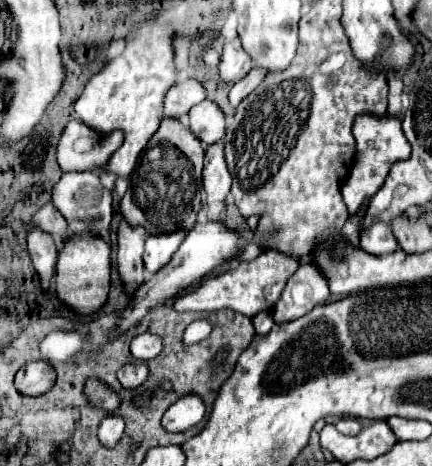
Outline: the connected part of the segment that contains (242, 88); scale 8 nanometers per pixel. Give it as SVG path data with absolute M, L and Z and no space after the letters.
M252 69L240 83L236 83L232 89L230 89L230 105L232 109L236 109L264 79L264 71L256 71Z

